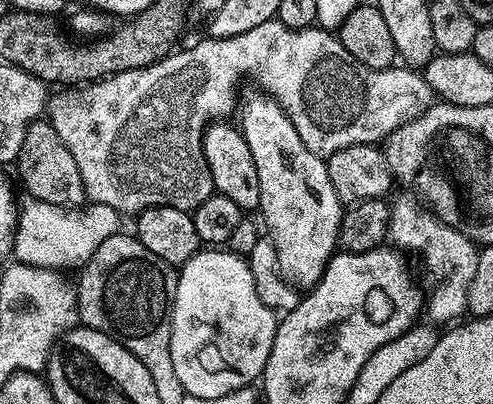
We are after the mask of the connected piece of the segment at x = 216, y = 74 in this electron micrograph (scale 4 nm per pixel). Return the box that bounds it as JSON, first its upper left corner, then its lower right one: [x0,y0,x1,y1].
[46,19,434,214]

